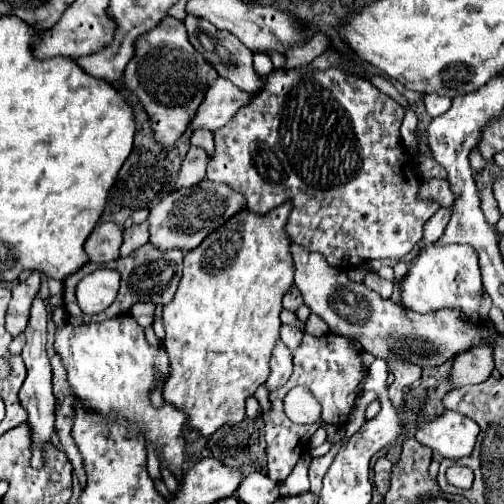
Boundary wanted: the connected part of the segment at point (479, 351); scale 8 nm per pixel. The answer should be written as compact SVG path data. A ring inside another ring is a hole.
M480 344L460 356L456 356L450 370L452 388L462 388L470 384L484 382L494 370L492 348L488 344Z

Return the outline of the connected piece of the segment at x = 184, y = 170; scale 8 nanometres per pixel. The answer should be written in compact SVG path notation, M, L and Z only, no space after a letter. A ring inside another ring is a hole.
M190 148L188 156L182 162L174 190L190 188L190 186L196 186L198 182L202 182L206 178L206 164L208 164L208 154L200 148Z

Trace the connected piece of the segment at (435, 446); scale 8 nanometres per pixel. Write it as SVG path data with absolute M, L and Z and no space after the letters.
M444 410L432 422L418 426L414 438L442 458L462 458L472 452L476 434L478 426L474 420L454 410Z

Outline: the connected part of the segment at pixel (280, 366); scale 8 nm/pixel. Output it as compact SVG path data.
M276 342L270 358L270 376L266 380L268 390L276 390L276 386L282 386L292 374L292 352L284 346L284 342Z

